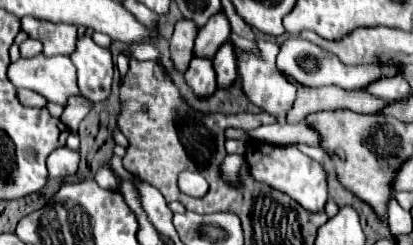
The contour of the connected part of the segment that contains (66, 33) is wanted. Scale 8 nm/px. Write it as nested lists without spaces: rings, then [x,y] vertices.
[[[26,16],[20,22],[22,22],[22,30],[28,34],[28,38],[42,42],[42,46],[44,46],[42,54],[46,54],[46,56],[54,56],[54,54],[70,56],[70,52],[74,52],[78,26],[54,24],[54,22],[38,20],[32,16]]]

